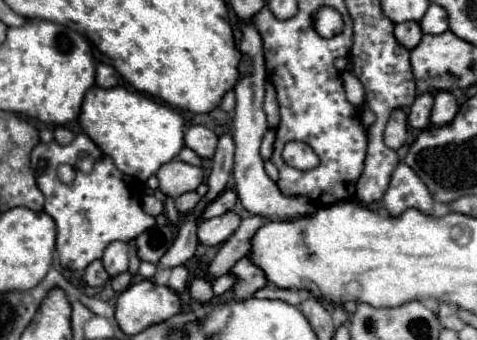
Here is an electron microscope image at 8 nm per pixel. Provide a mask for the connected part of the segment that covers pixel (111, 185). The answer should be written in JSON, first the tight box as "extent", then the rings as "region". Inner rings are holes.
{"extent":[31,134,155,270],"region":[[[77,134],[75,140],[67,146],[61,146],[57,142],[37,144],[31,152],[31,166],[37,168],[41,158],[47,160],[47,166],[43,174],[37,176],[37,184],[45,196],[45,212],[57,224],[57,252],[65,268],[83,270],[93,260],[99,260],[103,256],[103,250],[109,242],[129,242],[155,224],[155,218],[145,214],[141,208],[141,182],[119,172],[113,160],[103,154],[87,134]],[[83,152],[89,152],[87,156],[93,156],[93,170],[89,174],[75,170],[73,184],[59,182],[57,166],[77,164]]]}

